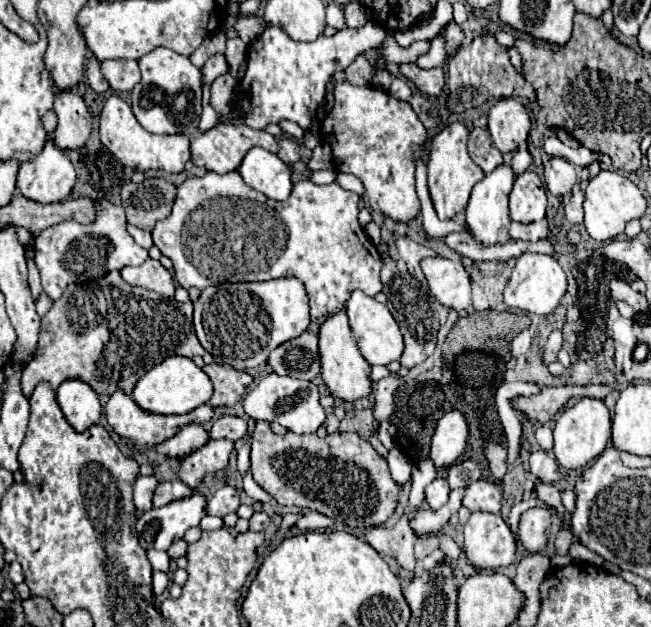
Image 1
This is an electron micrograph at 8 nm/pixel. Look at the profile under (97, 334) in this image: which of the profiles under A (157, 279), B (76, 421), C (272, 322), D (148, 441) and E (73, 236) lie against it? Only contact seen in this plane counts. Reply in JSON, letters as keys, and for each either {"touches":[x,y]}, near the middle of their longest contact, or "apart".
{"A":{"touches":[143,287]},"B":{"touches":[84,381]},"C":{"touches":[195,331]},"D":{"touches":[122,389]},"E":{"touches":[84,280]}}

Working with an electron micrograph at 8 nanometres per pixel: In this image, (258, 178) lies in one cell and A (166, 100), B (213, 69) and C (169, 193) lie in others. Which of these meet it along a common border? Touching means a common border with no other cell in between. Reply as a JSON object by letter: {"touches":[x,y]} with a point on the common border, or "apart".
{"A":"apart","B":"apart","C":"apart"}

